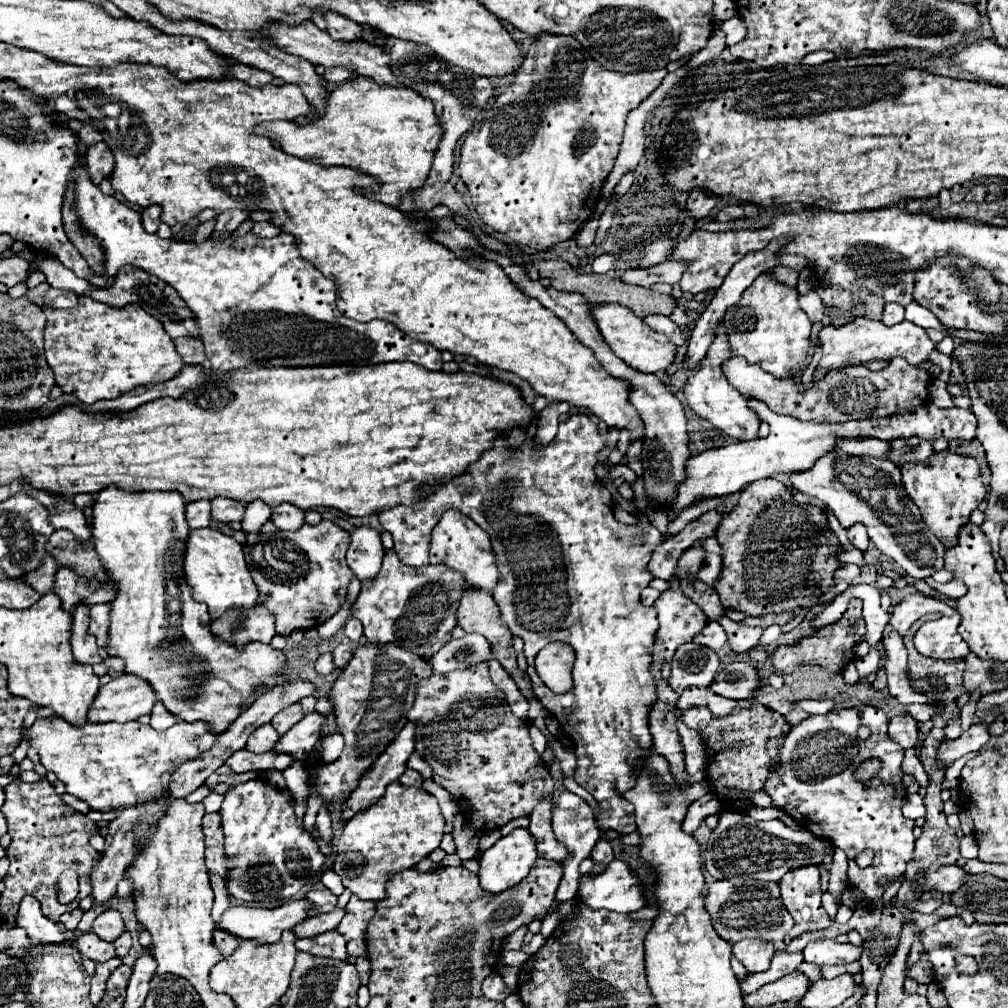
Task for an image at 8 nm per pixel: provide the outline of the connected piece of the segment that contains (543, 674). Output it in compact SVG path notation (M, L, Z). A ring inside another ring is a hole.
M550 642L538 652L534 664L542 682L552 692L568 692L572 688L574 650L570 646Z

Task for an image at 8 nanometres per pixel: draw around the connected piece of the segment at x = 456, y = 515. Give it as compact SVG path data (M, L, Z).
M460 510L444 512L434 526L430 540L430 564L446 564L448 568L462 572L466 576L466 582L470 582L478 590L482 588L486 592L492 592L498 582L496 556L492 552L490 538L472 518L466 518Z

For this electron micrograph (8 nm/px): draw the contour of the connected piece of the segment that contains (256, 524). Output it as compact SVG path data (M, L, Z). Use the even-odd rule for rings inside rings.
M252 502L246 506L242 530L244 532L258 532L260 526L268 520L270 520L270 506L266 506L264 502Z

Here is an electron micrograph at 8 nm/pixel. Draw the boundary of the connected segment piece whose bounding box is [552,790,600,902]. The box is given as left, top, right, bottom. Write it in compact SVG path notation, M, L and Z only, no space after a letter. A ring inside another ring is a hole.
M564 790L560 794L558 802L552 808L552 828L554 828L556 840L570 850L570 856L566 858L566 862L562 862L564 876L562 876L562 882L560 882L558 892L556 892L556 902L568 902L568 900L576 898L576 892L578 892L578 866L580 866L580 862L584 858L590 856L594 844L600 838L600 830L598 830L598 826L594 822L596 822L594 812L592 812L592 808L590 808L590 804L586 800L582 800L580 796L576 796L576 794L568 792L568 790Z

